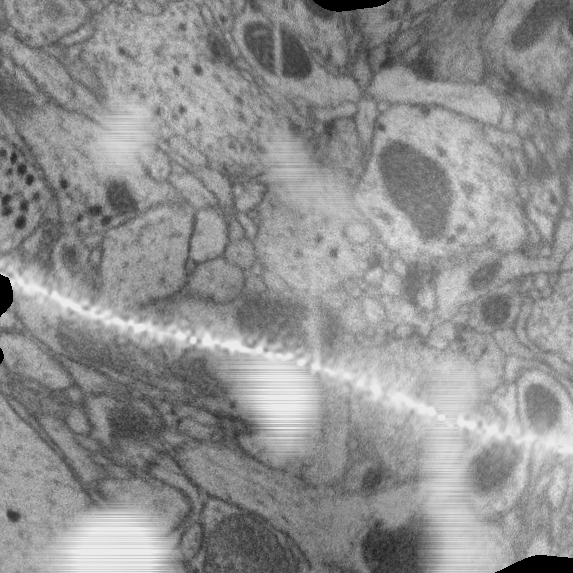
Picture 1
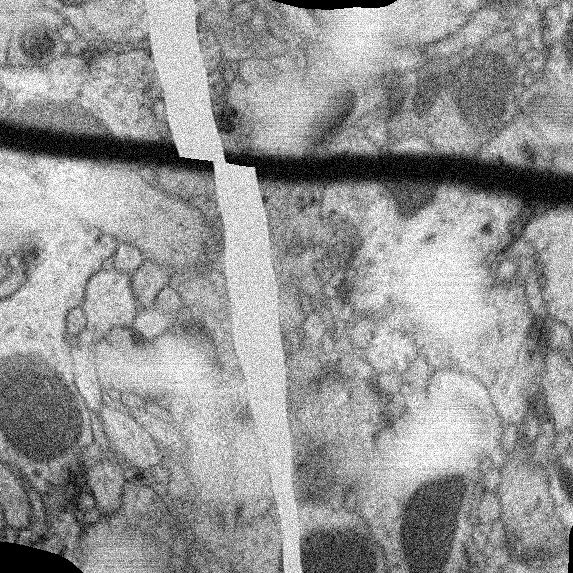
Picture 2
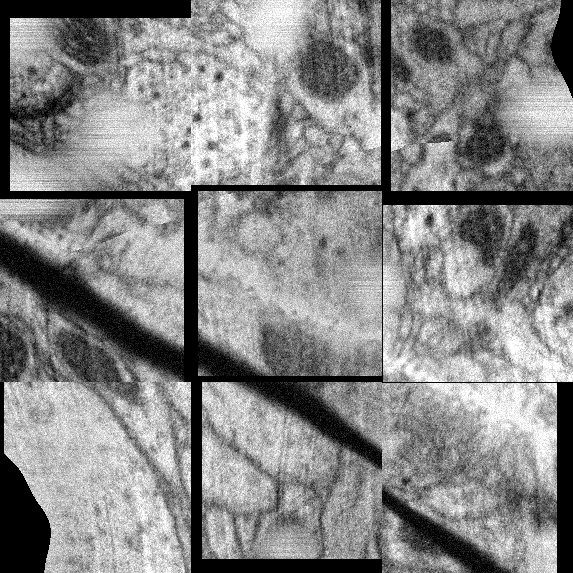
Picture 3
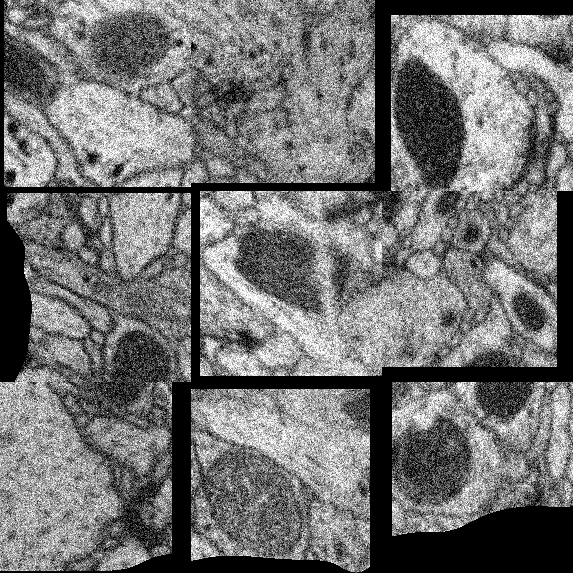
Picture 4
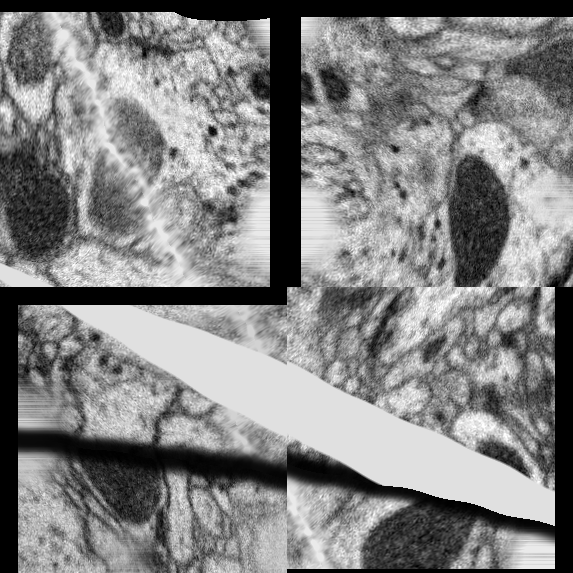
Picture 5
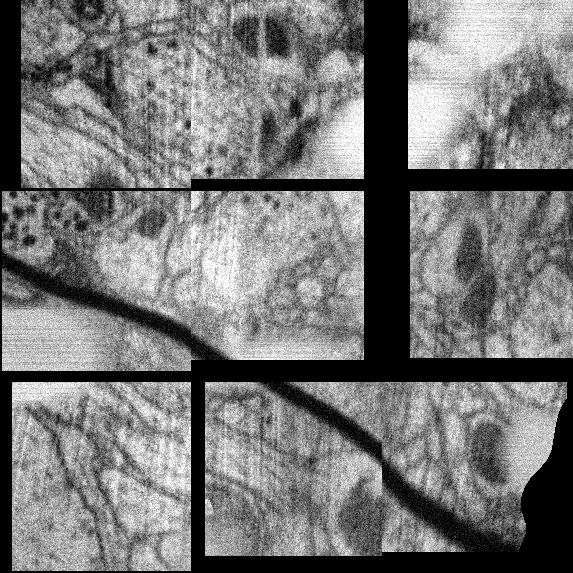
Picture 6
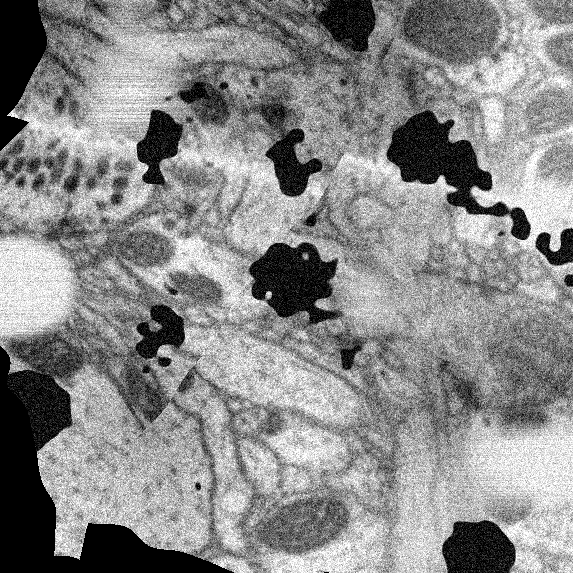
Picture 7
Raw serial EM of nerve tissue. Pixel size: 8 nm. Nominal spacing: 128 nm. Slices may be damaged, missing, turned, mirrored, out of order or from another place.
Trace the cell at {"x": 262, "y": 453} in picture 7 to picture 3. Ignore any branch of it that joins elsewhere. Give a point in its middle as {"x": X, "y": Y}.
{"x": 220, "y": 532}

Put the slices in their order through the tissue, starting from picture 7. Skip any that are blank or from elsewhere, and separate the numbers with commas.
7, 3, 6, 1, 4, 5, 2

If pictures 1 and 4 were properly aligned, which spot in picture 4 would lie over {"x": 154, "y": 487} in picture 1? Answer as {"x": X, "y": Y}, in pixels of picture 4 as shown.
{"x": 146, "y": 421}

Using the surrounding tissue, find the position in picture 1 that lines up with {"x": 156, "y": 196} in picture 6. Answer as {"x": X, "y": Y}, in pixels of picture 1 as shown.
{"x": 178, "y": 188}

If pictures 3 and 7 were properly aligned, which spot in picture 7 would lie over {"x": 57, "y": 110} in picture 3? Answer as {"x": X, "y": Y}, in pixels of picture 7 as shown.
{"x": 149, "y": 15}

